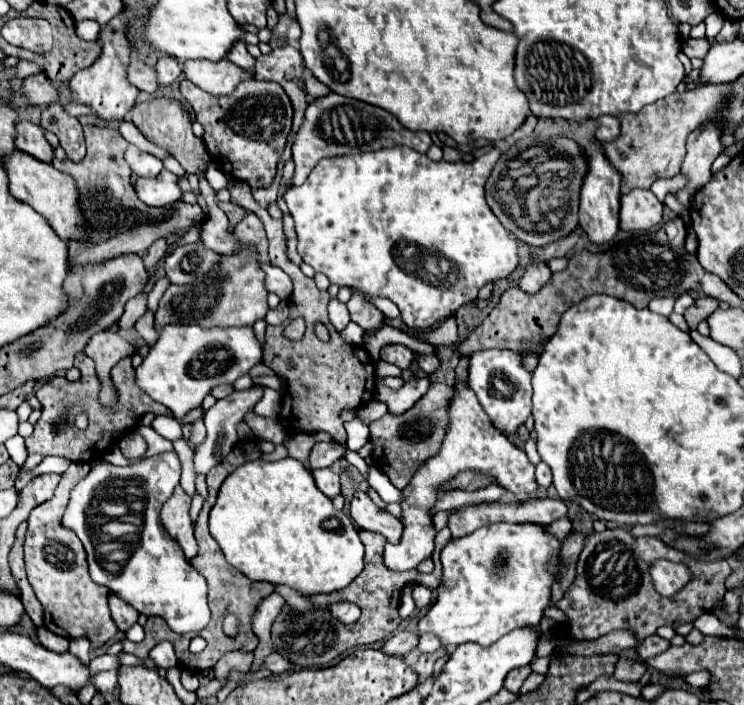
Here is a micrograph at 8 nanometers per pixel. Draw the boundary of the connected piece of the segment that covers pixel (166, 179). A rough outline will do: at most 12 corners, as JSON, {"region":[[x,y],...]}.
{"region":[[177,176],[137,178],[135,190],[147,206],[181,200]]}

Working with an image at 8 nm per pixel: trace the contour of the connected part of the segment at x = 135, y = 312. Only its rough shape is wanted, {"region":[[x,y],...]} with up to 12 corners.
{"region":[[147,292],[127,302],[119,326],[133,324],[147,310]]}

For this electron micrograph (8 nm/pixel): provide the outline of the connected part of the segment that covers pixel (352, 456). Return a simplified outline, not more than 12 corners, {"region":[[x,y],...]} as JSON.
{"region":[[347,449],[345,460],[367,476],[367,464],[357,452]]}

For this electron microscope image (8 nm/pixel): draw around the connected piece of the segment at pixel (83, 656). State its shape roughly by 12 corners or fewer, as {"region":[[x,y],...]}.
{"region":[[71,640],[69,652],[81,662],[89,662],[89,642]]}

